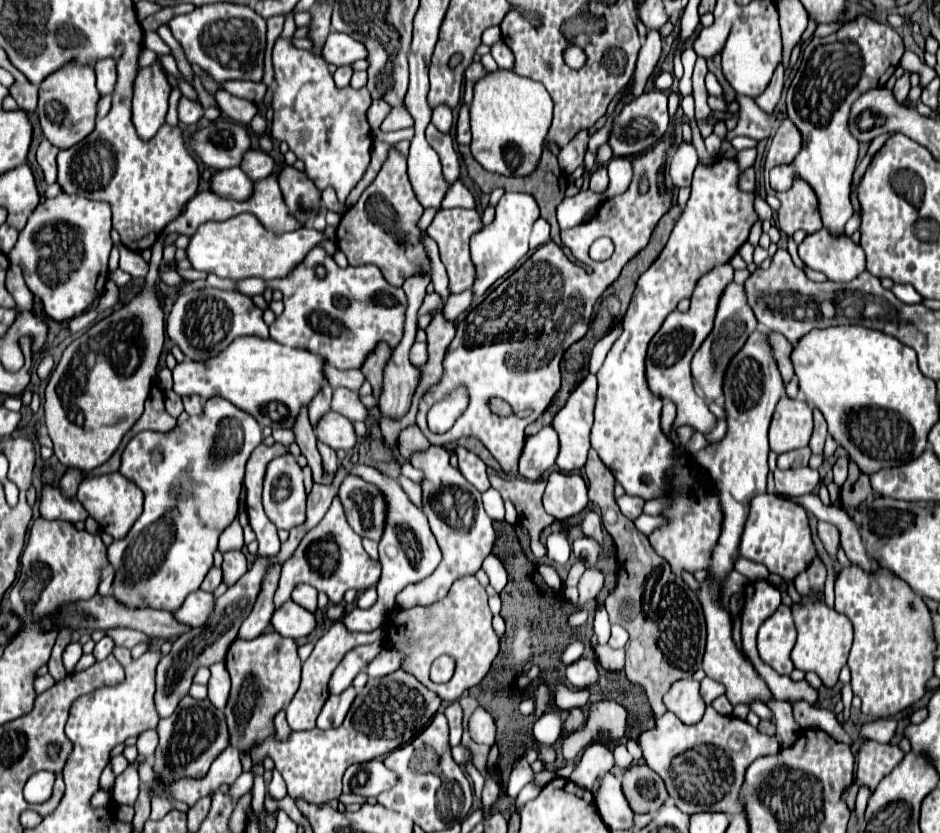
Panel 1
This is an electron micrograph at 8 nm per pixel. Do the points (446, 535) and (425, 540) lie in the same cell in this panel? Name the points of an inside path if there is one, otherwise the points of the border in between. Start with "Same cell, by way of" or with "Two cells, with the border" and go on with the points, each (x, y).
Two cells, with the border (439, 566), (443, 560), (443, 552), (437, 543), (437, 538), (431, 531), (427, 516), (423, 513)

